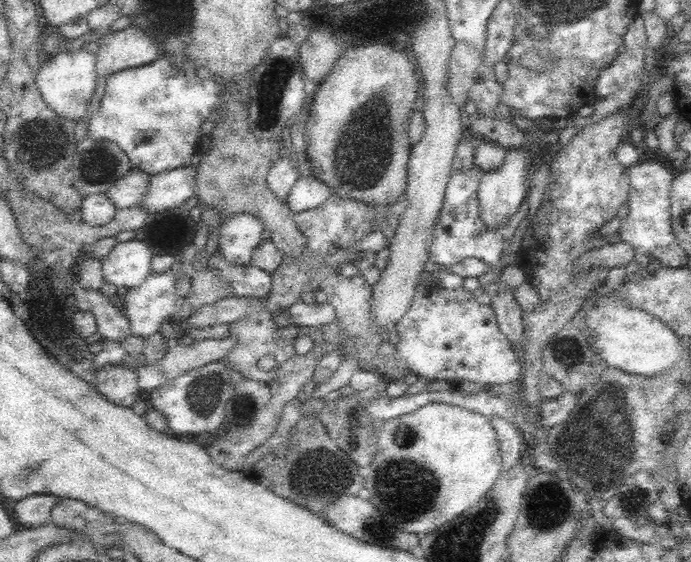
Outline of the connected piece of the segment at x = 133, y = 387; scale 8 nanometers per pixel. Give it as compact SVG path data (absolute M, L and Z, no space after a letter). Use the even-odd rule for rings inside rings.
M110 364L96 372L96 390L116 406L126 408L132 408L132 404L140 398L142 392L138 388L136 368L120 364Z

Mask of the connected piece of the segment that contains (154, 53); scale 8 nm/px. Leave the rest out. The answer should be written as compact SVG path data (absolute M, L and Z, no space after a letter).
M130 26L126 30L106 34L100 40L100 50L96 54L96 78L106 80L110 74L148 66L160 58L162 50L158 48L158 42L150 40L142 30Z

